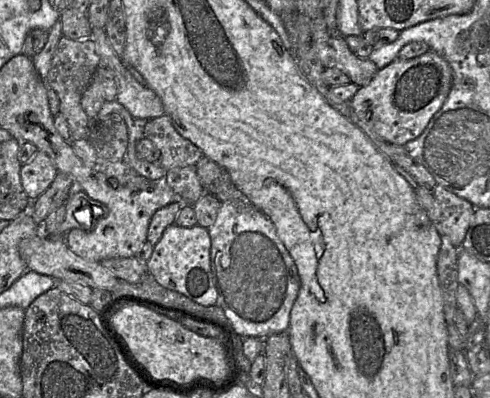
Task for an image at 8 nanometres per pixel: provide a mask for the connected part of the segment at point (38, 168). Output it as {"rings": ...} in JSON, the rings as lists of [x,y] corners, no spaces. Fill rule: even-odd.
{"rings":[[[43,152],[36,155],[20,169],[23,189],[31,201],[44,193],[55,179],[58,171],[51,159]]]}

